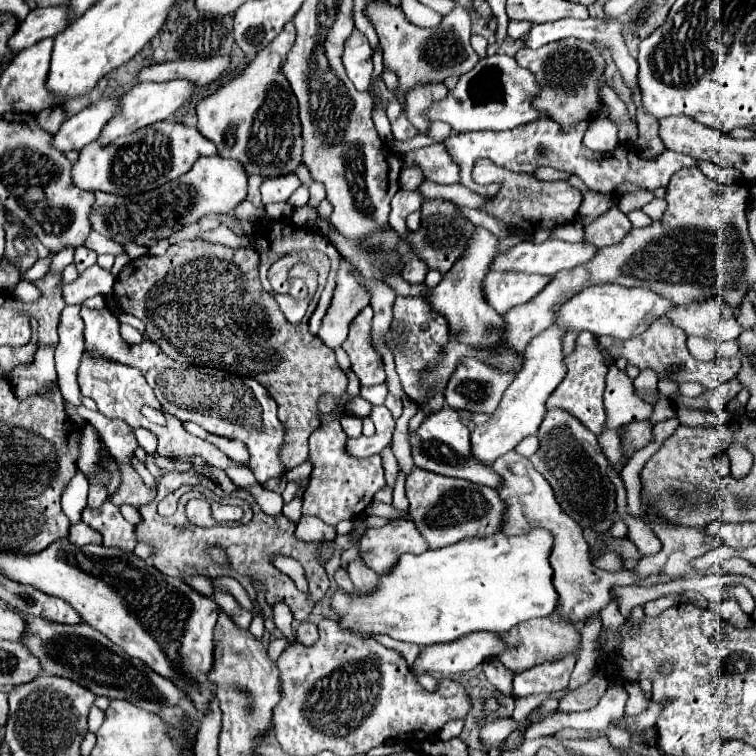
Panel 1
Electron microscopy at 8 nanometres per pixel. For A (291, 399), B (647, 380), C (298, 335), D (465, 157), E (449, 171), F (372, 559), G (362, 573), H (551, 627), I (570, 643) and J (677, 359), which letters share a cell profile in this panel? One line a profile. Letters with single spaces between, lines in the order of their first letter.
A C
B
D
E
F
G
H I
J

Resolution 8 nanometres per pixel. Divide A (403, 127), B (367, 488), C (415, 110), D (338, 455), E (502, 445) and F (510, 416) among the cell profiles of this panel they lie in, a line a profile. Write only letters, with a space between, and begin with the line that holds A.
A
B D
C
E F

